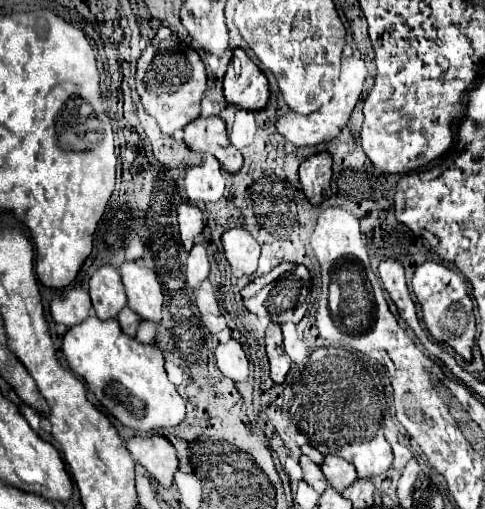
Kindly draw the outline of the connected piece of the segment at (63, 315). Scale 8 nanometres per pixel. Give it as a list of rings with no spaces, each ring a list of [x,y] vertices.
[[[78,285],[64,289],[50,303],[54,321],[70,327],[62,339],[62,351],[70,369],[86,381],[96,399],[122,425],[132,427],[136,433],[150,433],[162,427],[178,425],[186,415],[186,407],[184,399],[166,377],[162,351],[154,345],[138,343],[134,337],[122,333],[116,319],[102,321],[96,315],[90,315],[90,309],[90,297]]]

